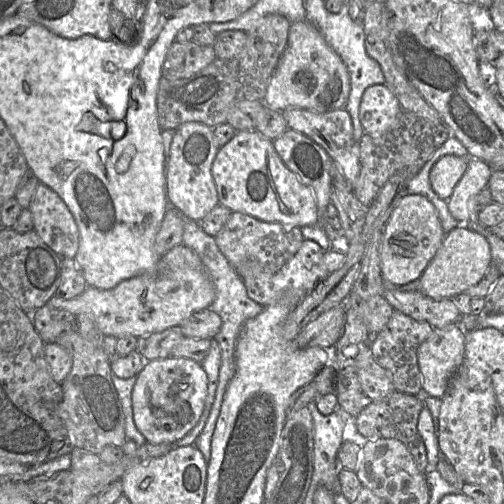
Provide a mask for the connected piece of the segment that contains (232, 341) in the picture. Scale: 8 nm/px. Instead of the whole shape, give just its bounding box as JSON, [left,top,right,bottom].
[182,217,263,463]

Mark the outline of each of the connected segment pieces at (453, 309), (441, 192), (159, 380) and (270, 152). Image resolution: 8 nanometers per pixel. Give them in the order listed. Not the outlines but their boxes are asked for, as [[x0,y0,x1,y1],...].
[[383,281,463,329],[429,155,469,200],[132,358,208,444],[211,130,319,227]]

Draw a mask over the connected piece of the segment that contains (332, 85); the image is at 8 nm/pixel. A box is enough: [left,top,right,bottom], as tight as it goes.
[263,21,350,113]

